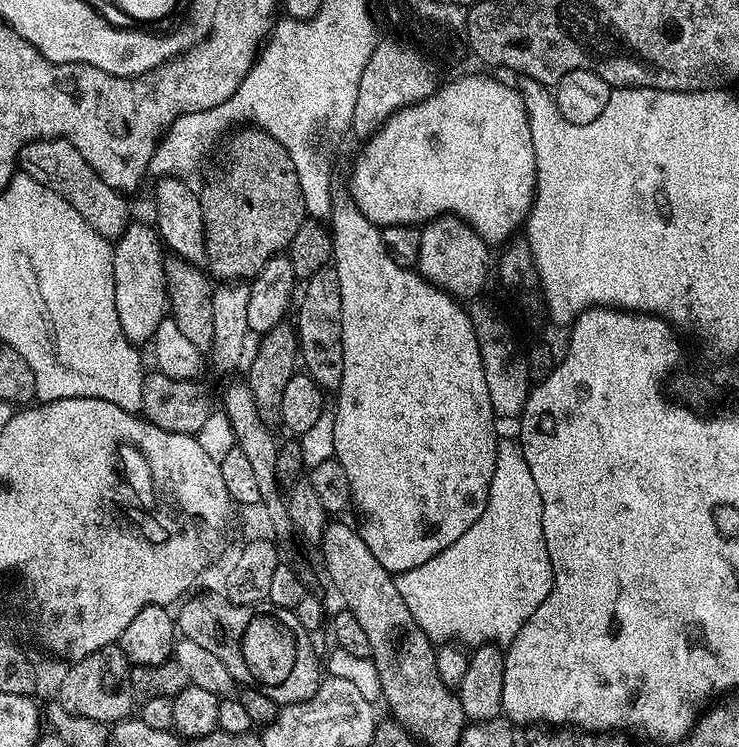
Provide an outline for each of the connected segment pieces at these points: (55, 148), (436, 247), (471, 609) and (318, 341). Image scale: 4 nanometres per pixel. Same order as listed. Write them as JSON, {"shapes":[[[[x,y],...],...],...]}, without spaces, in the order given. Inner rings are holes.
{"shapes":[[[[64,139],[33,140],[20,152],[19,161],[25,175],[49,184],[58,195],[66,198],[66,202],[70,202],[70,206],[74,206],[74,210],[78,210],[78,214],[82,214],[82,218],[86,218],[86,222],[90,222],[90,226],[94,226],[94,230],[98,230],[100,236],[118,238],[128,227],[130,217],[128,204],[124,201],[127,199],[98,178],[94,168],[72,143]]],[[[439,216],[420,228],[422,251],[418,254],[418,271],[436,288],[449,292],[461,302],[471,301],[488,280],[490,246],[465,220],[456,216]]],[[[501,439],[497,443],[490,494],[482,518],[478,518],[458,542],[450,542],[442,554],[434,554],[430,562],[422,562],[422,566],[414,566],[414,570],[399,573],[396,585],[398,594],[402,594],[402,602],[406,602],[410,614],[414,614],[414,622],[422,626],[432,641],[459,641],[464,646],[511,644],[530,614],[546,602],[552,589],[552,567],[546,538],[542,534],[542,494],[538,494],[534,474],[530,474],[530,466],[526,466],[524,450],[515,439]]],[[[335,267],[318,270],[303,285],[298,300],[300,317],[294,320],[298,329],[298,356],[302,368],[313,382],[325,390],[339,389],[342,382],[342,290],[338,286],[338,274]]]]}

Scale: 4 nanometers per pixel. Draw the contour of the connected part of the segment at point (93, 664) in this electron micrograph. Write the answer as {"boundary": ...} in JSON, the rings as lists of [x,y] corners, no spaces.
{"boundary":[[[119,643],[107,644],[102,646],[102,650],[94,650],[94,654],[75,661],[69,668],[72,669],[60,680],[58,696],[59,704],[67,712],[73,712],[82,718],[94,718],[94,722],[102,722],[109,726],[133,715],[134,693],[128,677],[130,665]]]}

